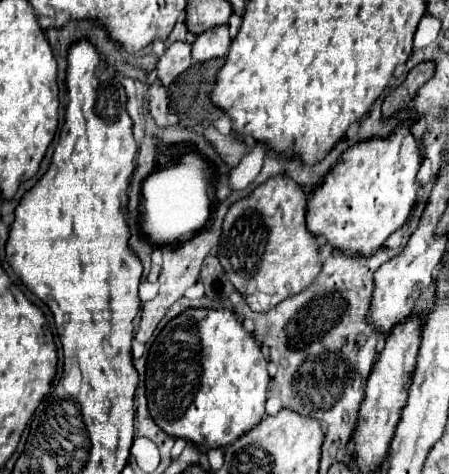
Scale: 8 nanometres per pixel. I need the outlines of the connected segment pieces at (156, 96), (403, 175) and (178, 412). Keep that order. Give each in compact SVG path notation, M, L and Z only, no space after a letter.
M160 81L152 83L150 89L148 89L148 111L154 117L154 121L156 121L158 127L166 127L170 109L168 109L166 89L164 89L164 85Z
M398 127L390 137L362 141L342 153L334 169L324 177L322 185L312 193L306 209L306 227L316 237L324 237L328 245L340 249L346 255L374 255L384 247L386 239L398 231L410 217L410 209L416 203L416 173L420 169L420 143L412 137L408 127Z
M188 309L184 313L180 313L178 317L174 317L172 321L168 321L168 325L160 331L160 335L154 339L150 351L148 351L148 359L146 359L146 399L148 399L148 409L150 415L154 419L154 423L170 437L180 437L184 441L190 441L194 445L206 445L210 449L218 449L218 447L226 447L230 443L234 443L238 437L242 437L242 433L250 431L254 425L258 425L264 417L264 403L266 403L266 391L268 391L268 369L266 369L266 357L262 355L260 347L256 345L254 337L248 335L242 329L242 323L236 321L236 317L226 311L226 309Z

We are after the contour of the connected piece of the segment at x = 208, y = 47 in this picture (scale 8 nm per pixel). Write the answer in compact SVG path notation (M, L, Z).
M218 25L214 29L208 29L206 33L198 35L194 43L192 57L194 61L210 61L224 57L230 47L230 35L228 35L228 25Z

